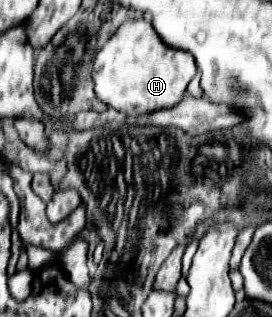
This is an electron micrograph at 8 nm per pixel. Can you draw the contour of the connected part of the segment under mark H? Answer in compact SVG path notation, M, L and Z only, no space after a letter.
M138 19L122 23L108 43L98 51L92 77L94 91L100 101L126 113L128 117L134 117L142 115L142 111L154 111L156 107L180 103L196 71L196 61L188 51L168 47L148 19Z

